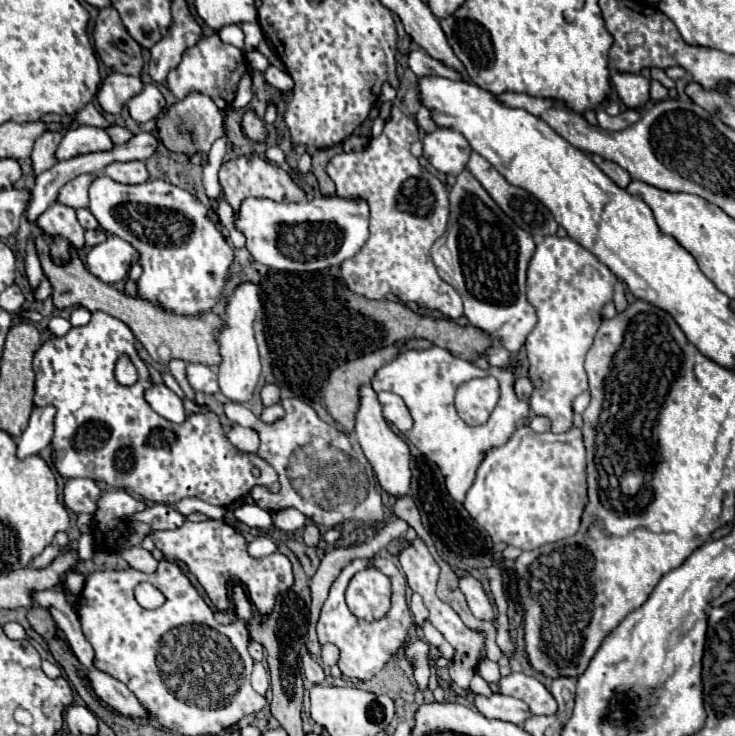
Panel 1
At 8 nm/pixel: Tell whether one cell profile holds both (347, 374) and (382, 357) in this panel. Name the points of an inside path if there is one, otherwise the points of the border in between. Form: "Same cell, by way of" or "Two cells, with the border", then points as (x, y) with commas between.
Same cell, by way of (364, 366)

